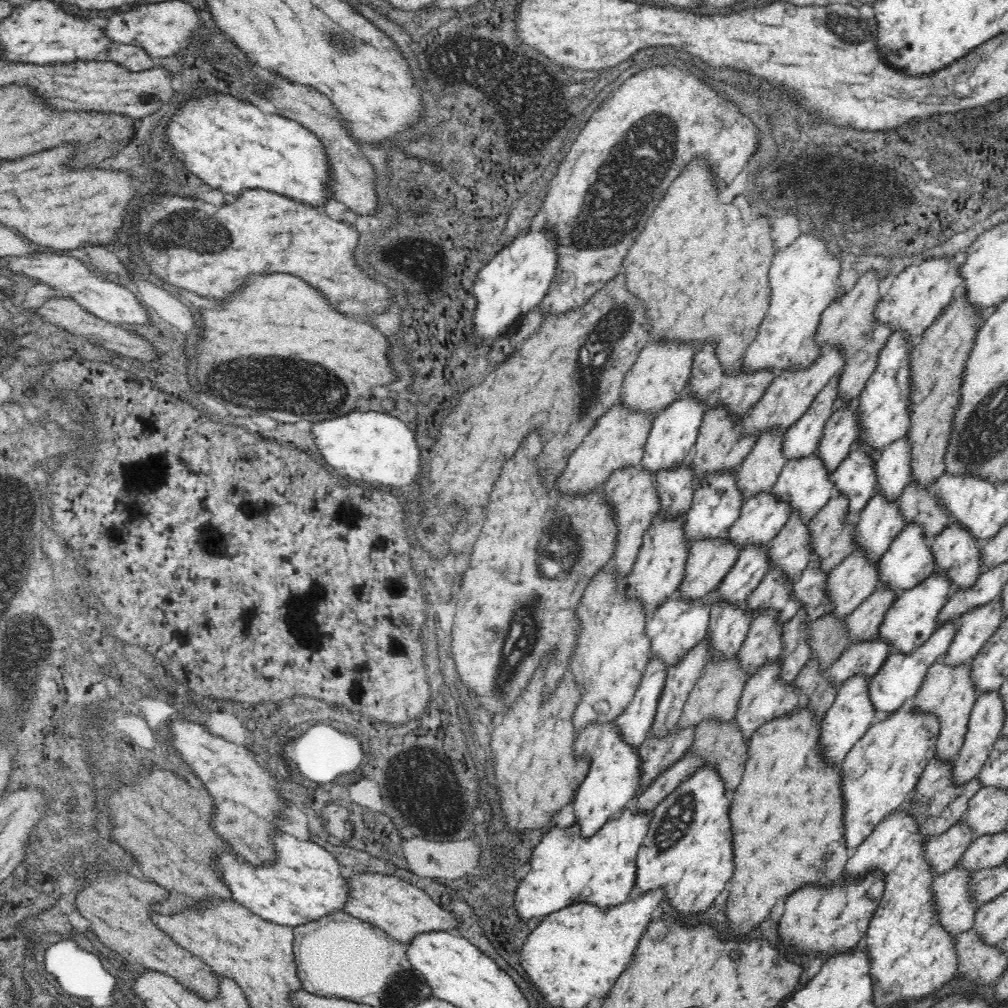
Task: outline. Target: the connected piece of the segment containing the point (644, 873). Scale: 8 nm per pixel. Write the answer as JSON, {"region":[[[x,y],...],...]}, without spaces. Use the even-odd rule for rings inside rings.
{"region":[[[702,764],[696,772],[688,774],[676,788],[664,796],[654,812],[652,824],[646,834],[644,844],[638,852],[638,878],[636,878],[636,892],[648,892],[650,888],[664,886],[666,900],[672,908],[680,912],[680,916],[688,916],[684,912],[704,912],[714,898],[722,892],[724,882],[732,878],[734,872],[734,832],[732,832],[732,792],[724,784],[724,776],[716,768],[716,764]]]}

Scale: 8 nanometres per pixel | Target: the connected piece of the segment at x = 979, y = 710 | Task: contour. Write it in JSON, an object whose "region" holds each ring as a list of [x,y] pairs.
{"region":[[[982,690],[972,716],[970,716],[970,724],[968,724],[968,734],[966,734],[966,742],[958,754],[958,758],[954,760],[954,780],[956,782],[968,782],[974,776],[980,776],[990,752],[994,750],[994,744],[998,742],[998,738],[1002,736],[1002,728],[1006,724],[1006,708],[1004,708],[1004,696],[1000,696],[1000,690]]]}

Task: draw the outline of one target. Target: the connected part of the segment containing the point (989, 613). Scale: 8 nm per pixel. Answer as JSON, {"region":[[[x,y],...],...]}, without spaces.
{"region":[[[1002,596],[980,608],[972,608],[964,612],[964,616],[960,618],[958,632],[950,644],[950,650],[944,654],[942,660],[950,664],[974,660],[1002,622],[1004,622]]]}

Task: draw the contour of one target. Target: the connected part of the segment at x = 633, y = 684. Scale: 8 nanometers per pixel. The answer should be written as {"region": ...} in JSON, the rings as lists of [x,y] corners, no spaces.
{"region":[[[606,562],[588,582],[580,602],[580,618],[584,620],[580,644],[570,656],[570,676],[574,674],[584,686],[584,696],[576,708],[576,736],[592,720],[610,722],[612,718],[620,718],[634,698],[652,656],[652,638],[646,634],[650,612],[640,602],[640,594],[630,594],[632,584],[628,576],[622,576],[612,562]]]}

